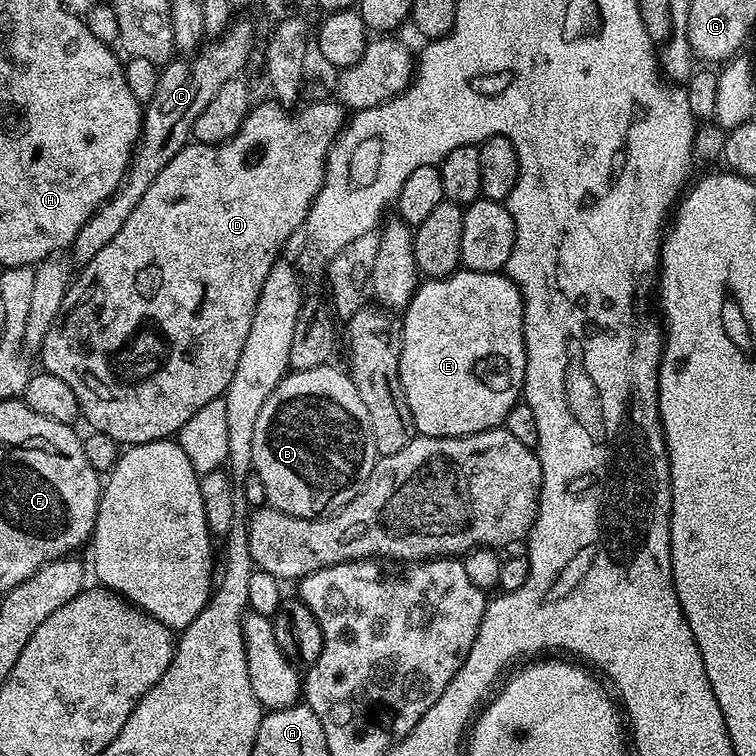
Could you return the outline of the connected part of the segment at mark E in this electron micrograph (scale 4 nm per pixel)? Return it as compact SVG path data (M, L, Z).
M457 270L448 276L428 278L417 287L414 298L410 298L407 308L402 312L402 354L400 355L400 377L402 390L406 390L406 402L410 405L410 414L414 414L414 426L421 436L469 436L499 428L506 414L521 399L526 374L526 346L524 345L524 299L520 287L503 271L469 272Z

